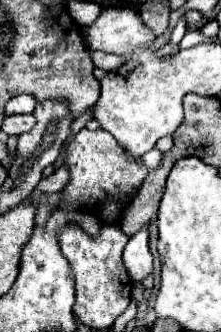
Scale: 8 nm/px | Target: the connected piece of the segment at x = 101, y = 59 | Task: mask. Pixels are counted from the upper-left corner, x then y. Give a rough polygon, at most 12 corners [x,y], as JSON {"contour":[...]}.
{"contour":[[90,52],[94,66],[112,70],[122,64],[122,56]]}

